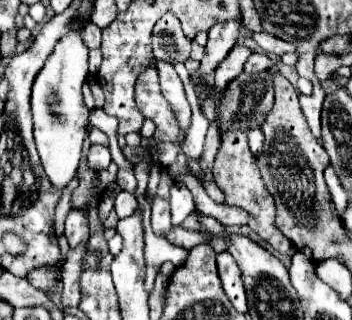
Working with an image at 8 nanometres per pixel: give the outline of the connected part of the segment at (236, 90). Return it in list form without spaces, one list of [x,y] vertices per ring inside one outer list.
[[[268,71],[262,73],[242,73],[238,79],[234,79],[228,85],[228,91],[224,93],[224,107],[220,107],[220,133],[222,133],[222,147],[214,161],[214,181],[226,195],[226,205],[242,207],[248,213],[248,227],[258,233],[264,241],[268,241],[276,251],[284,255],[296,253],[292,243],[280,233],[280,229],[274,225],[276,205],[272,195],[268,195],[260,171],[256,171],[256,159],[252,151],[248,149],[246,131],[250,127],[260,127],[270,113],[274,105],[274,75]]]

